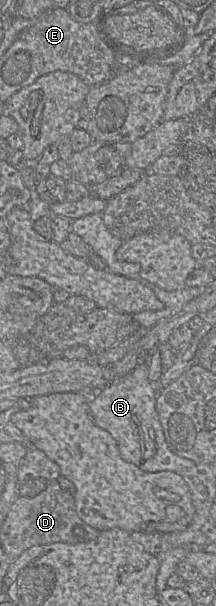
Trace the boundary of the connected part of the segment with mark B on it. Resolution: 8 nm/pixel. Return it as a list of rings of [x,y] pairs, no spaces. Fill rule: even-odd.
[[[149,363],[138,364],[121,379],[98,391],[89,402],[89,409],[94,423],[110,433],[126,462],[145,472],[172,471],[181,476],[182,471],[195,465],[189,459],[174,454],[168,447],[155,408],[157,389],[148,380]]]

